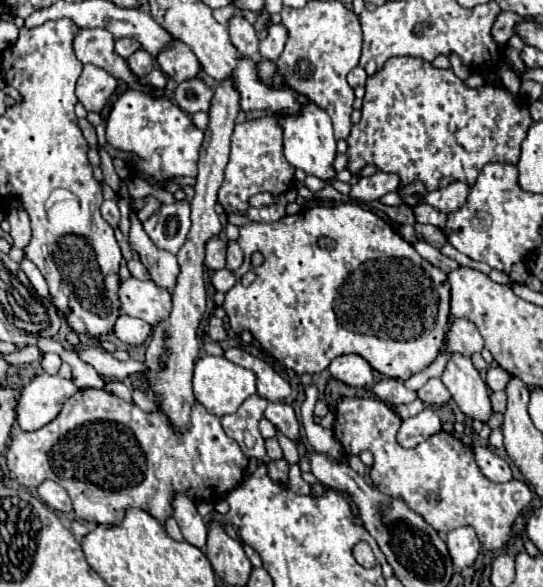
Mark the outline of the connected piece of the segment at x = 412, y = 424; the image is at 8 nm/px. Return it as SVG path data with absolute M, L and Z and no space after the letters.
M425 408L417 416L401 422L401 428L397 432L397 442L403 448L415 448L417 444L425 442L429 436L437 434L439 430L441 430L439 416L431 408Z

